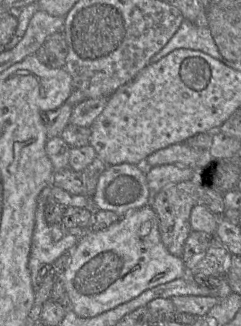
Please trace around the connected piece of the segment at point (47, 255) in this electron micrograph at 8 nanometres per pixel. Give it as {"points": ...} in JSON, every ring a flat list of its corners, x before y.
{"points":[[46,186,37,197,35,224,28,259,28,268,34,290,40,286,47,268,62,254,71,251,80,237,65,232,59,241,52,239,50,225,44,217,44,208,50,196,51,186]]}

